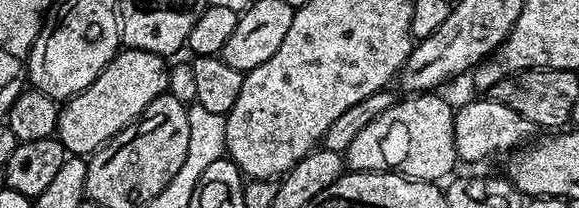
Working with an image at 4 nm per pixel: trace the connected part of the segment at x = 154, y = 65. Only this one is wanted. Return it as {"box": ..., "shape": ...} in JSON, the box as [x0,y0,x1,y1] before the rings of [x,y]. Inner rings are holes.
{"box":[55,47,170,157],"shape":[[[124,47],[97,74],[93,86],[72,96],[59,109],[59,121],[55,127],[57,139],[72,156],[90,157],[103,144],[107,144],[121,130],[142,116],[153,98],[168,91],[170,74],[166,59],[149,50]]]}

